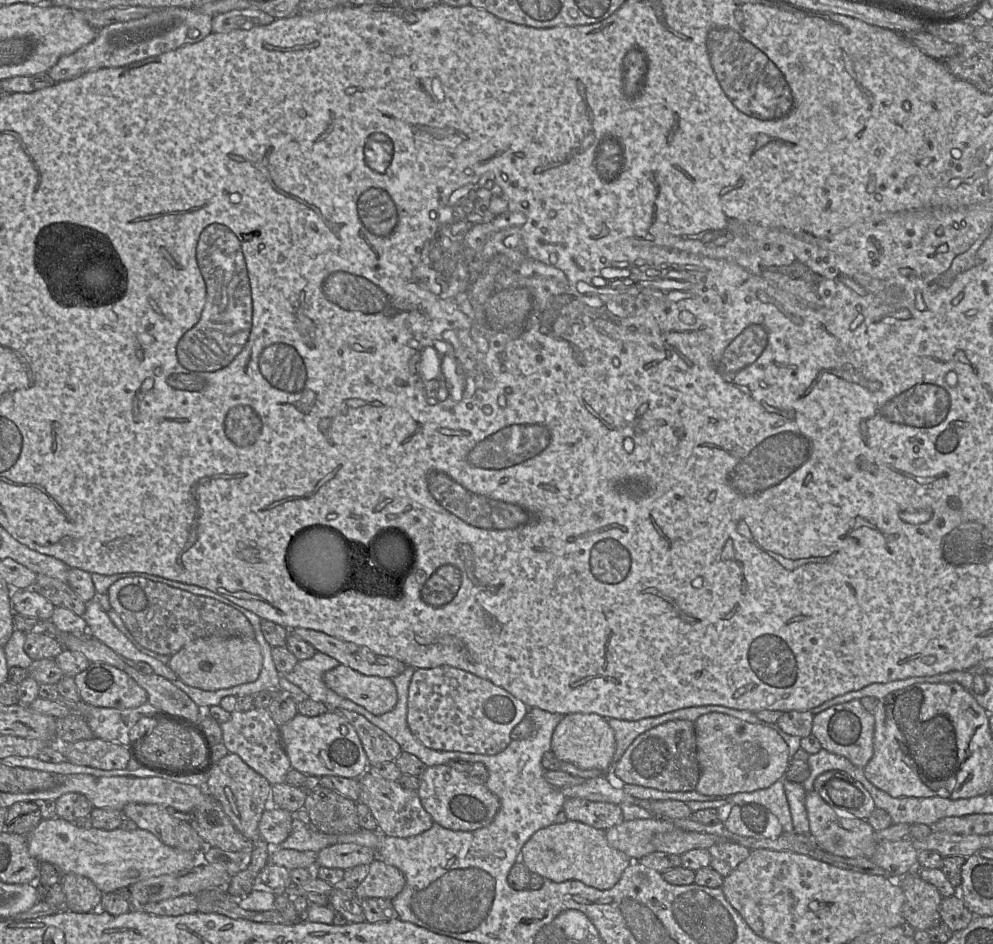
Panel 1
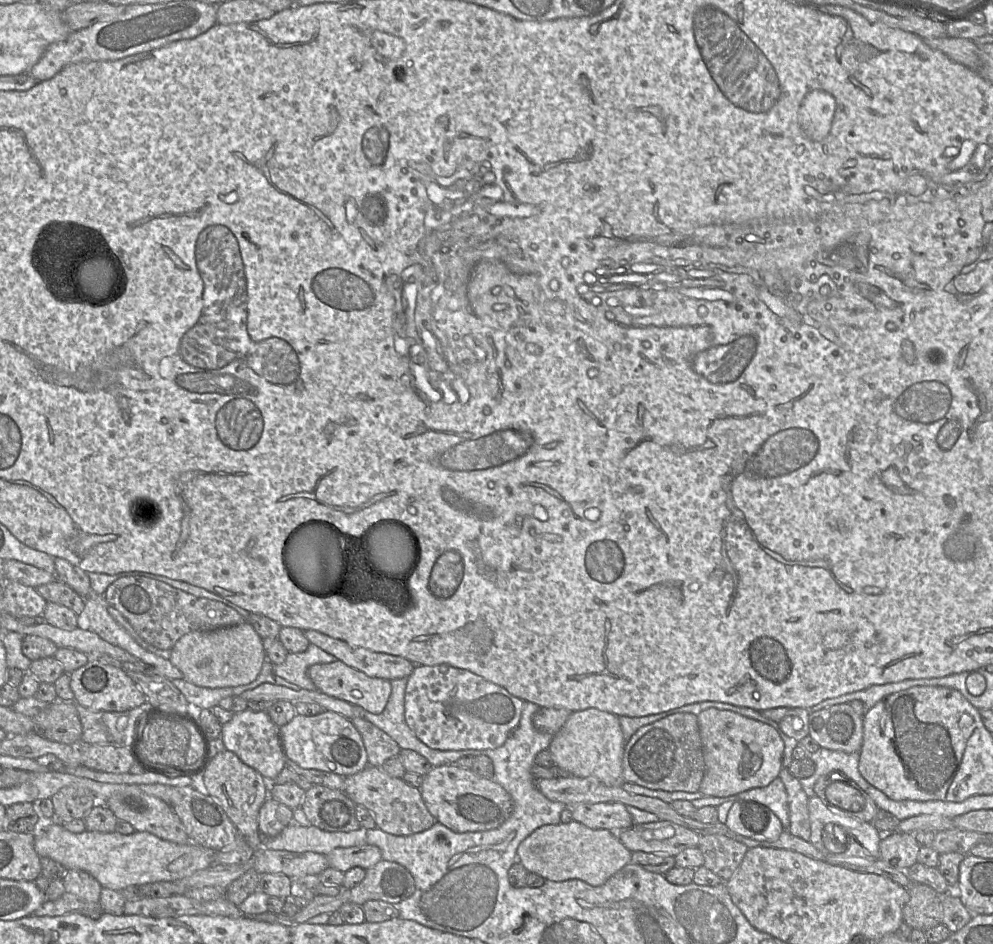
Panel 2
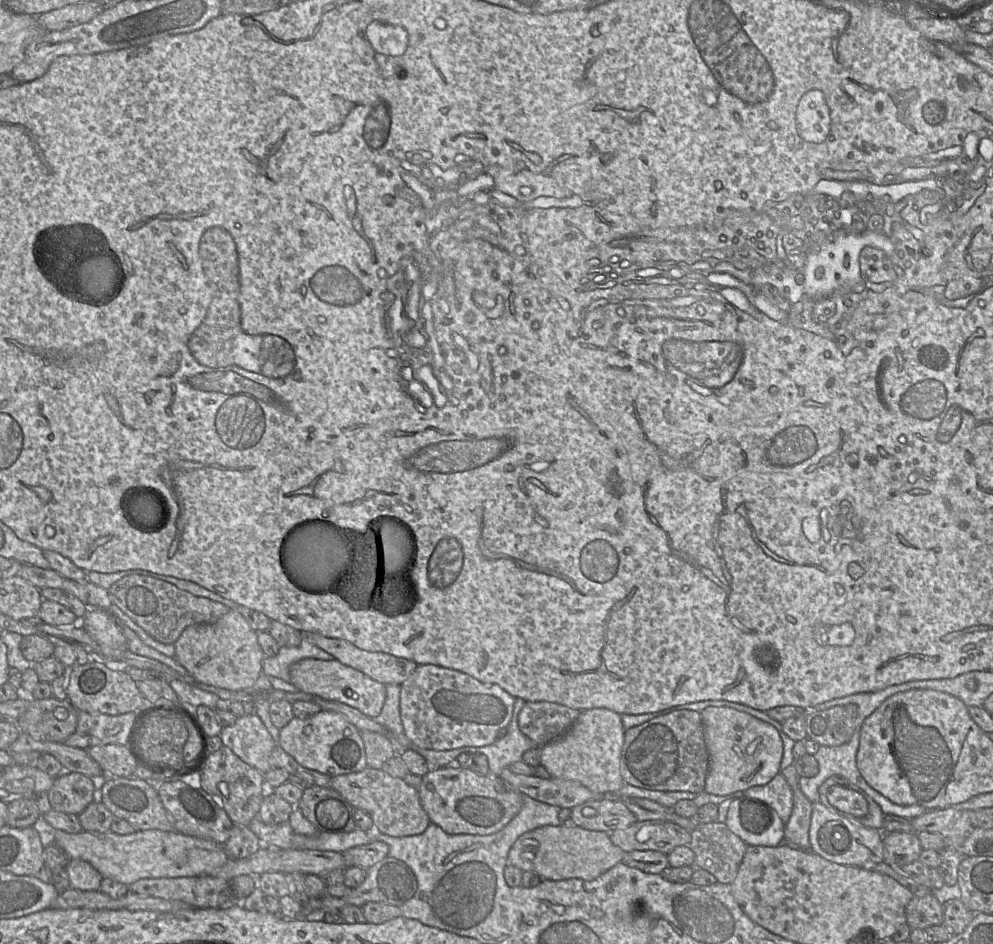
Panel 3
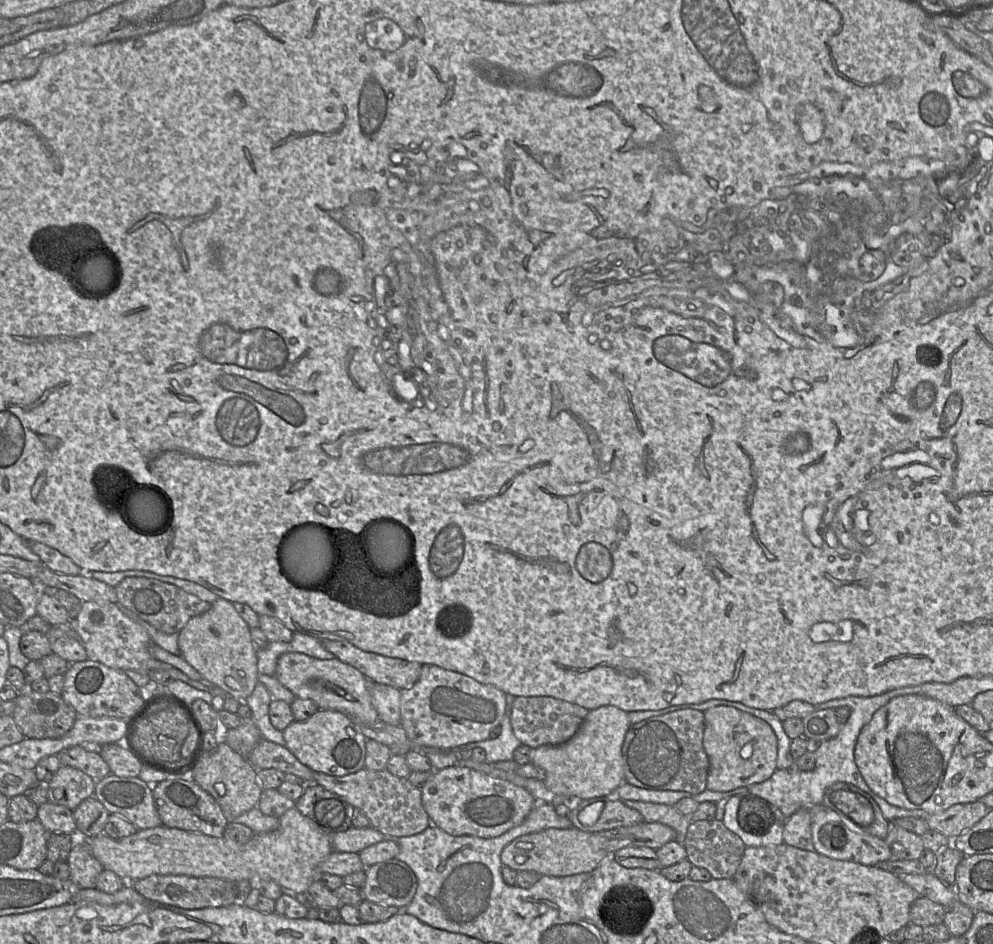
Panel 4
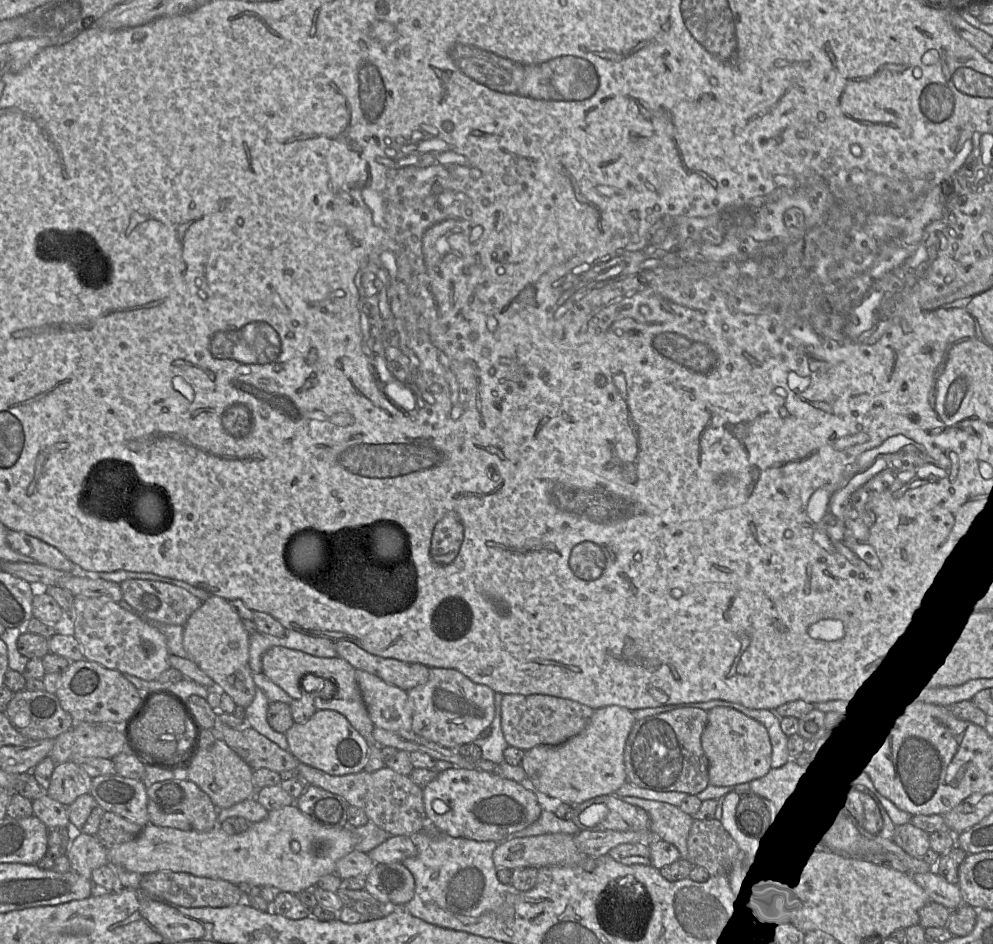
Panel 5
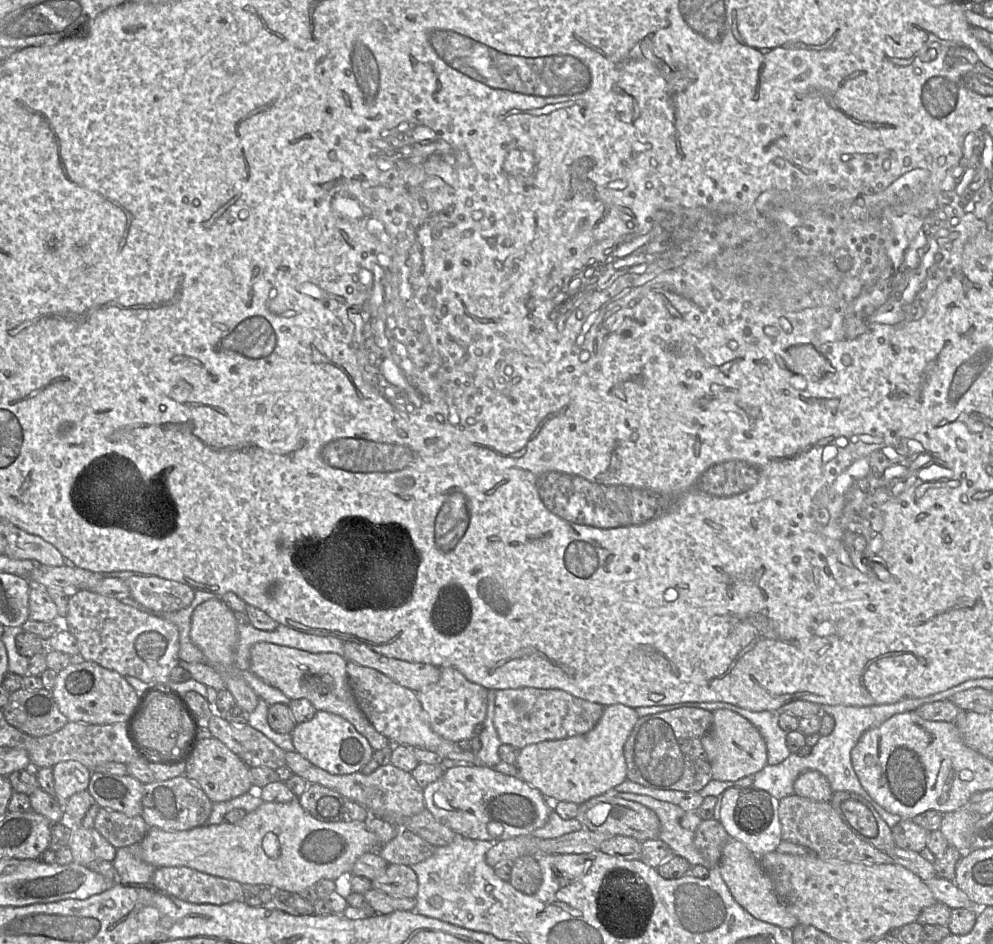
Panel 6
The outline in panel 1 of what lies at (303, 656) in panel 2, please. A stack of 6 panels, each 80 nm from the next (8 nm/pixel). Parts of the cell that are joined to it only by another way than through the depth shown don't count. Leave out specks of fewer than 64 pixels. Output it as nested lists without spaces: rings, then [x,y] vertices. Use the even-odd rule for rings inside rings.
[[[316,651],[313,657],[298,660],[291,672],[281,676],[298,686],[310,699],[326,704],[331,710],[348,710],[365,715],[366,709],[341,697],[324,683],[324,673],[338,665],[340,663],[336,659]]]

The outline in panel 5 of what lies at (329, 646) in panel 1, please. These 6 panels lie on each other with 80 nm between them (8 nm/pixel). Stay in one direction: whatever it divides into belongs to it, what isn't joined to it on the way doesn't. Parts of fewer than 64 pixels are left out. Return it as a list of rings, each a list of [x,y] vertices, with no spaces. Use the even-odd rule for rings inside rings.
[[[337,640],[334,646],[338,656],[348,661],[356,670],[373,674],[407,692],[425,684],[429,679],[430,668],[426,665],[374,655],[348,640]]]

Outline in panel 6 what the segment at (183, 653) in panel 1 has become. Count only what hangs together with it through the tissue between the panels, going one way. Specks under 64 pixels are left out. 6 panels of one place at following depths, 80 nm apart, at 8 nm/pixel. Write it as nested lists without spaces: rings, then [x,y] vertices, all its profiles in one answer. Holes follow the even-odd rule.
[[[218,597],[198,605],[191,616],[190,637],[206,658],[206,663],[222,675],[225,687],[233,695],[236,705],[251,713],[258,705],[259,697],[243,679],[241,670],[235,666],[238,622],[233,611]]]

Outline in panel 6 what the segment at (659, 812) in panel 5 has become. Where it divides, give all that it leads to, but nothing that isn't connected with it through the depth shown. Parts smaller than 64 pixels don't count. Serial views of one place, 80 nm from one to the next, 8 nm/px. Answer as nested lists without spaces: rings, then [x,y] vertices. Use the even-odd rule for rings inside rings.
[[[615,791],[615,796],[638,802],[653,810],[660,821],[658,838],[666,843],[675,855],[687,859],[691,866],[712,868],[694,845],[695,832],[681,826],[680,820],[686,811],[679,805],[628,792]]]

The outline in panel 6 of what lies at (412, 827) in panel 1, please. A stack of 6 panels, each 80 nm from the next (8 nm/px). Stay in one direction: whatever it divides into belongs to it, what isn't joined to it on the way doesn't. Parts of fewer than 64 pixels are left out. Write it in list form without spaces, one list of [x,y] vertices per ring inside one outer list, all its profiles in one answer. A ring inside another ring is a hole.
[[[285,752],[286,766],[305,779],[309,784],[320,784],[343,797],[365,807],[371,817],[380,818],[398,826],[405,818],[420,813],[425,809],[424,789],[419,786],[412,773],[391,764],[379,766],[373,773],[365,775],[355,772],[347,775],[333,775],[313,765],[298,752]]]

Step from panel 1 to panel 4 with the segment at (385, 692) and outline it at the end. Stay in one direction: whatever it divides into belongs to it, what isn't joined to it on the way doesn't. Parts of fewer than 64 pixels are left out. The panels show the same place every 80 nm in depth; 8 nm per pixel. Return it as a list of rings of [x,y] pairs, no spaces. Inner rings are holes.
[[[287,652],[277,661],[275,677],[296,697],[313,700],[319,710],[339,711],[359,724],[374,724],[379,720],[371,702],[370,681],[359,670],[336,657],[324,660],[303,653]]]

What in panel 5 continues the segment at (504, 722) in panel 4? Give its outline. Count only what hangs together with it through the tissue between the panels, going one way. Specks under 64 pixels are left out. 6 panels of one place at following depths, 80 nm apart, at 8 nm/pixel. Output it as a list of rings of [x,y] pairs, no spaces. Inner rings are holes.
[[[495,692],[494,705],[495,716],[493,722],[486,733],[481,733],[481,737],[472,742],[482,749],[482,758],[495,764],[504,762],[504,750],[509,746],[501,729],[501,699],[504,694]]]

